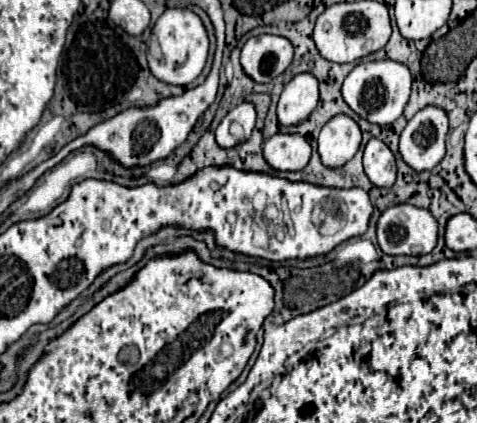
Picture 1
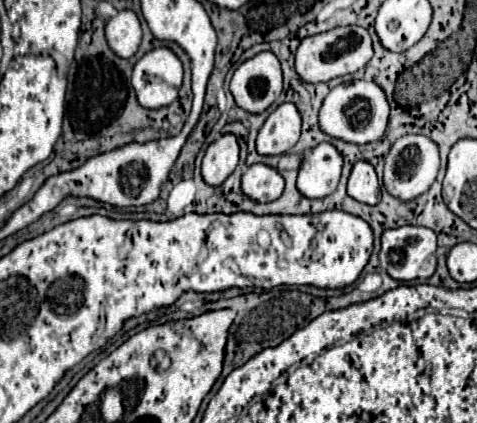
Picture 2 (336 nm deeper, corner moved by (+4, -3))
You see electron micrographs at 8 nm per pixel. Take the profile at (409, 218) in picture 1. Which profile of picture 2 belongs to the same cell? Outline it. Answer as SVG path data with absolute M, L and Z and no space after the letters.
M419 225L385 229L381 237L381 251L379 251L381 269L387 271L393 279L401 279L401 281L427 279L435 273L435 267L437 267L435 249L437 249L437 235L431 229L425 229Z

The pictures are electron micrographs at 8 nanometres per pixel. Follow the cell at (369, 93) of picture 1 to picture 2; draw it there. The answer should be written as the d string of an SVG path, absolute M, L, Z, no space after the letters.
M357 79L351 83L341 83L337 85L323 101L321 111L319 111L319 125L321 129L335 137L335 139L343 139L349 143L371 143L383 137L385 129L387 129L387 121L389 121L389 103L385 97L385 91L375 83L375 81L365 81L365 79Z

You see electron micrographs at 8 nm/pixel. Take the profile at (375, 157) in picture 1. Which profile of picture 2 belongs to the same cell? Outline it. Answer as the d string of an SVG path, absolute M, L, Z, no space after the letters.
M357 161L353 165L349 183L347 183L347 193L367 205L375 205L381 199L381 185L377 179L377 173L369 161Z

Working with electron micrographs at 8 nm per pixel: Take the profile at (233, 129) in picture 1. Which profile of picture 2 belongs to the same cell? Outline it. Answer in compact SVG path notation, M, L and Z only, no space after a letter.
M233 133L213 141L203 157L203 179L209 185L221 185L239 163L239 141Z

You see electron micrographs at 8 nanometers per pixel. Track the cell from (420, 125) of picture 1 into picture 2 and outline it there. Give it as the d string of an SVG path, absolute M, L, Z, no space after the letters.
M405 135L391 145L391 151L385 157L385 175L383 187L397 199L411 201L423 195L439 173L439 147L425 135Z

